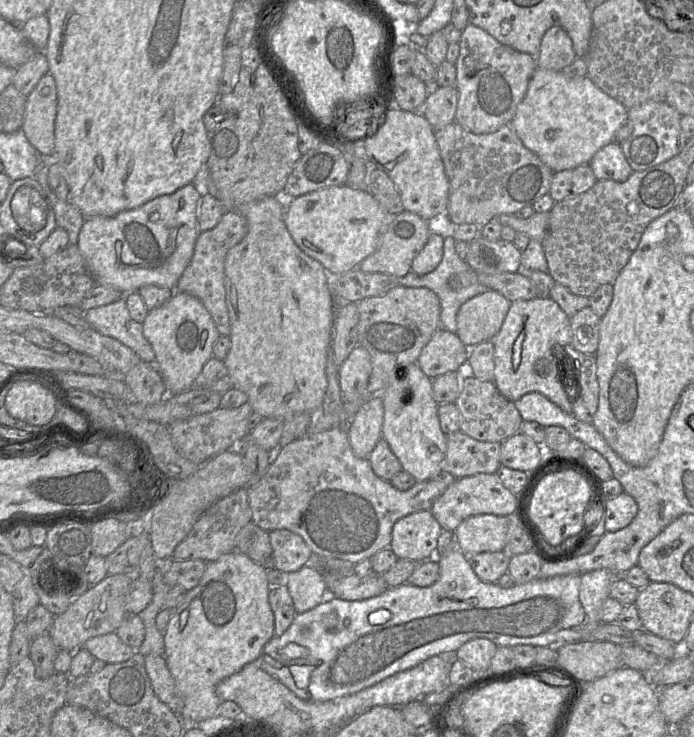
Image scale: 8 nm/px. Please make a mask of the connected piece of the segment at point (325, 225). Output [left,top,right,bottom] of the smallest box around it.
[285,185,396,275]

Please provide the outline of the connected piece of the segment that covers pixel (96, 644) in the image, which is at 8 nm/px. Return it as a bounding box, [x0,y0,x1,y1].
[83,632,137,664]

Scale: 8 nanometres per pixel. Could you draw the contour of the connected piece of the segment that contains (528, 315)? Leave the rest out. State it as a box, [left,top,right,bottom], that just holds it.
[493,296,575,413]

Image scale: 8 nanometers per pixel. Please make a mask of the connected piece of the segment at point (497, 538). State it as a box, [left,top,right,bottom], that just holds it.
[453,514,507,556]

